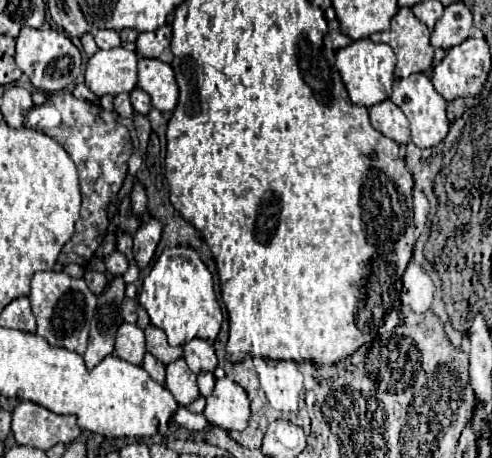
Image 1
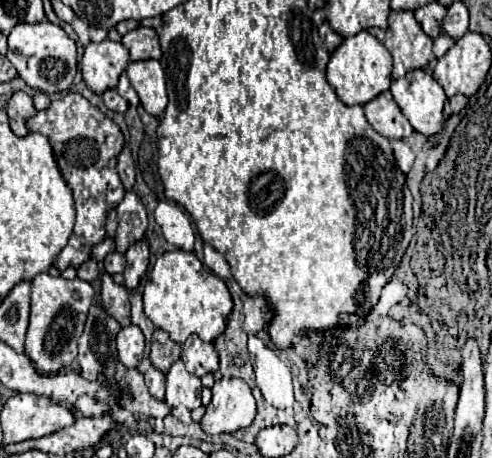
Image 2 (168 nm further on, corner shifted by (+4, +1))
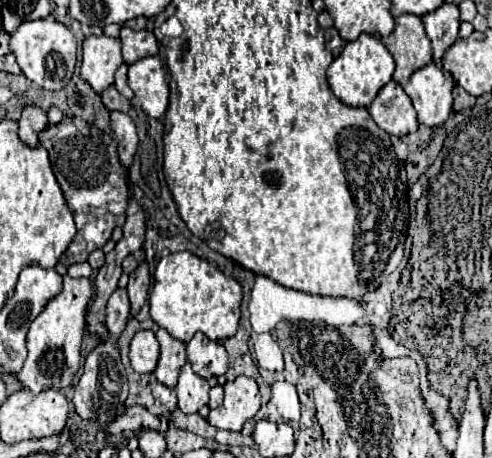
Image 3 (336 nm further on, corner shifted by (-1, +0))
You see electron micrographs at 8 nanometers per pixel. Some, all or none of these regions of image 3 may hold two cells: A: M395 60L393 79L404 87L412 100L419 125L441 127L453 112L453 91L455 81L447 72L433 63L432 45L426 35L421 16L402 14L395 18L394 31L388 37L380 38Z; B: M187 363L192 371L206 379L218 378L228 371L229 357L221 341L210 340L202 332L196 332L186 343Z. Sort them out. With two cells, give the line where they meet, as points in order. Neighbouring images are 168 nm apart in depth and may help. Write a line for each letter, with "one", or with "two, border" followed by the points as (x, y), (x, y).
A: two, border (432, 63), (417, 69), (402, 86)
B: one

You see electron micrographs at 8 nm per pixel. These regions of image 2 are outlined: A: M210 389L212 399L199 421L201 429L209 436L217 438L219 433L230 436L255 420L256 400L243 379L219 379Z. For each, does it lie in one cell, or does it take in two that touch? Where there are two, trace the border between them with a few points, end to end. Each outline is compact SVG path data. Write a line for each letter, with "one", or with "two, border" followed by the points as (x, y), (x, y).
A: one

